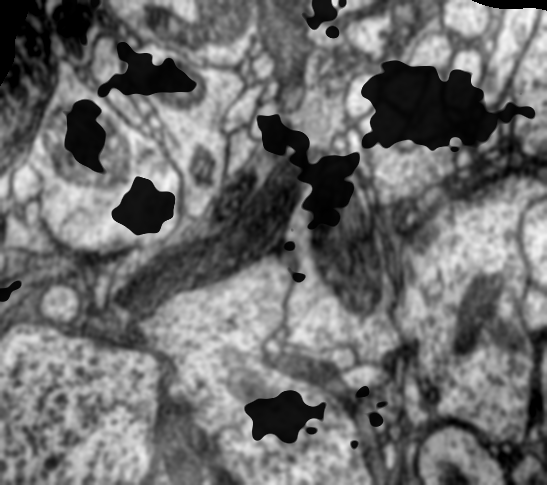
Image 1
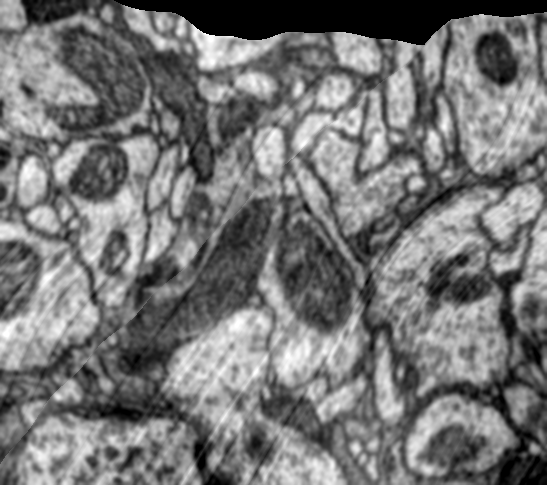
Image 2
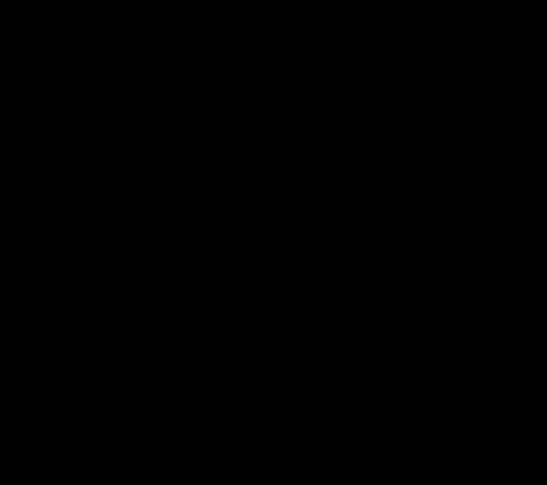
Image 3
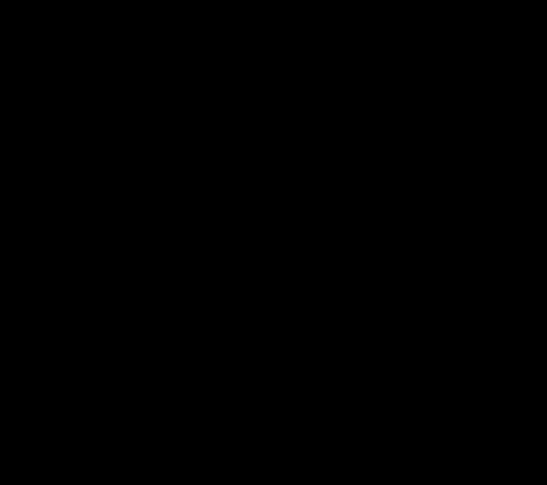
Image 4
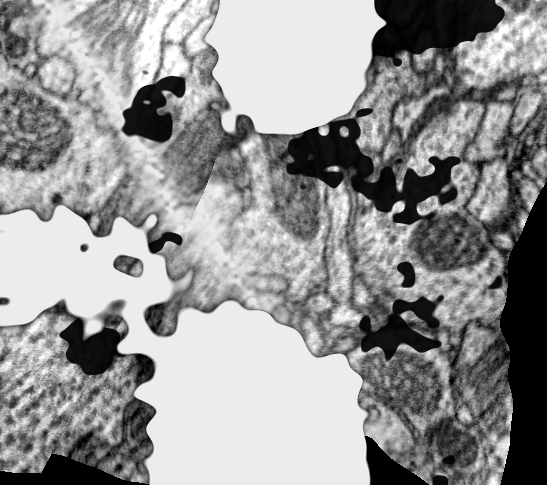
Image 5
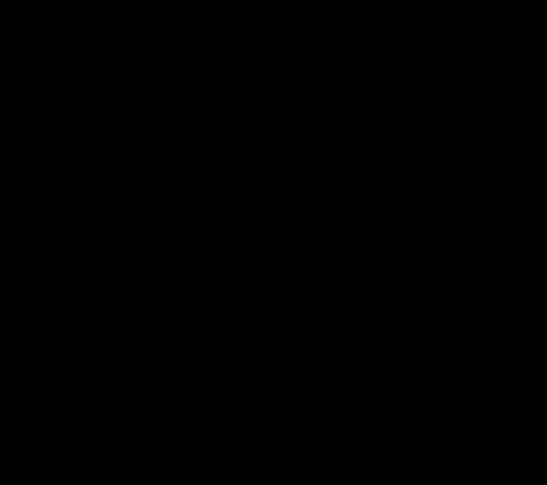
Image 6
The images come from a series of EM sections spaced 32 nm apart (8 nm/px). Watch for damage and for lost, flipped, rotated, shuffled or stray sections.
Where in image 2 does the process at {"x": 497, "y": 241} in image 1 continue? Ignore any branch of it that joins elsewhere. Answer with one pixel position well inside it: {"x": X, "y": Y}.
{"x": 431, "y": 275}

